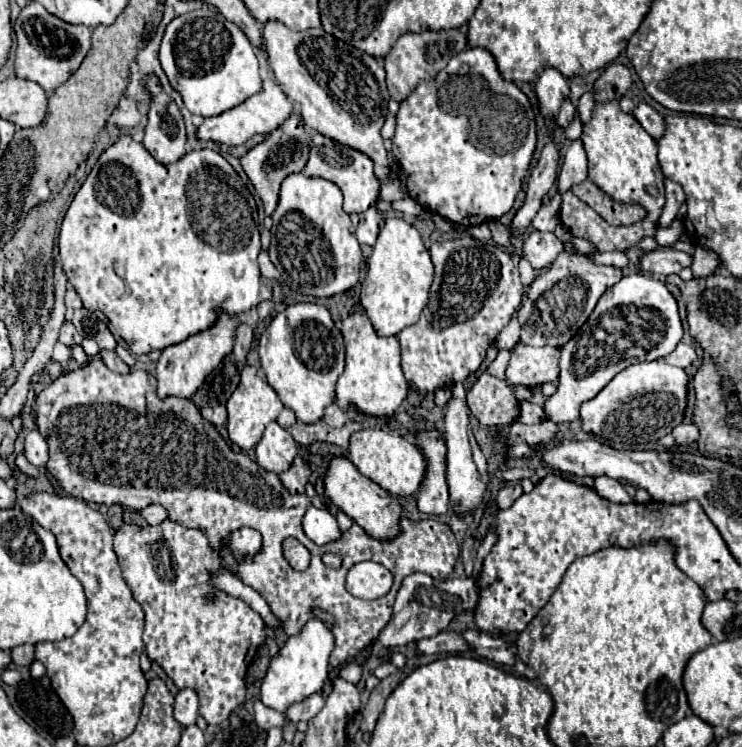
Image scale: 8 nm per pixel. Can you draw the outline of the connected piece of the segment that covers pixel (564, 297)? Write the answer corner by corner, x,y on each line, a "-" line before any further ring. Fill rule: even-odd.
560,253
556,261
542,269
530,285
528,301
532,307
518,309
518,319
522,325
520,343
534,347
562,347
574,337
574,327
582,327
588,321
602,293
618,283
618,279
622,279
622,269
614,265
598,265
590,257
578,253

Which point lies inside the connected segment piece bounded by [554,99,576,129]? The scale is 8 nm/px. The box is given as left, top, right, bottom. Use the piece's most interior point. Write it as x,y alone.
566,112

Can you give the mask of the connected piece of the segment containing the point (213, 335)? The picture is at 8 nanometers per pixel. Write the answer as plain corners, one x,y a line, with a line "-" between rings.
220,315
218,323
210,327
210,331
202,331
198,335
192,335
190,339
170,345
162,351
158,363
156,363
156,383
158,383
158,397
182,397
190,399
204,383
206,375
212,373
224,355
230,353
232,341
234,341
234,321
228,315

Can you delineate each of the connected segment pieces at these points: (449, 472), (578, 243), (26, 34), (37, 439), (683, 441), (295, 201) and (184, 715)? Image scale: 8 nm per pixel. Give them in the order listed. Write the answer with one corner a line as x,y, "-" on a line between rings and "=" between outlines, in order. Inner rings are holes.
462,383
452,385
452,397
446,407
446,429
444,429
444,439
448,447
446,455
446,481
450,489
450,503
454,505
456,511
468,513
472,511
480,501
486,491
486,481
488,481
488,471
486,471
486,457
480,451
476,439
472,437
472,429
468,423
468,403
466,403
466,389
=
572,237
572,247
580,253
600,253
596,245
592,245
588,239
582,239
582,237
=
30,1
20,11
14,23
14,31
16,31
16,41
18,41
16,61
14,61
16,77
34,81
44,91
54,91
56,87
66,83
68,77
80,67
82,59
86,57
90,49
90,29
86,25
70,25
50,15
36,1
=
38,429
30,431
26,435
26,441
24,441
24,455
32,465
44,467
48,463
48,439
46,439
46,435
42,435
=
682,423
672,431
678,445
692,445
698,439
698,427
692,423
=
302,173
288,175
282,181
278,209
272,215
270,259
282,273
284,285
292,291
332,297
344,293
358,283
362,249
356,241
356,227
342,209
342,191
336,183
322,177
306,177
=
180,691
174,701
174,719
182,725
194,725
198,717
198,697
194,691

